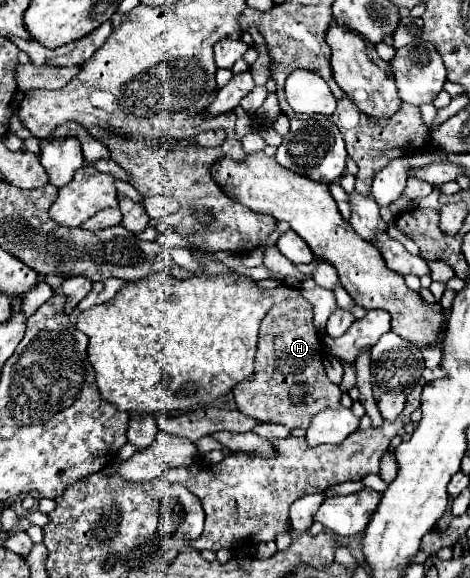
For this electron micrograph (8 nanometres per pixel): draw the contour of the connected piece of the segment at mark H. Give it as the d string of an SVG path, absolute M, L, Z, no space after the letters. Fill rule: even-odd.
M281 283L279 287L265 289L265 291L273 299L273 307L267 311L265 319L261 321L253 377L241 381L233 389L235 403L241 413L247 413L259 421L281 423L289 429L295 427L307 429L315 413L319 413L325 407L341 405L341 389L327 379L323 367L325 351L321 345L321 337L313 325L313 307L301 295L299 287L287 287L285 283ZM297 381L305 381L309 389L307 389L305 403L295 407L287 397L291 385Z

